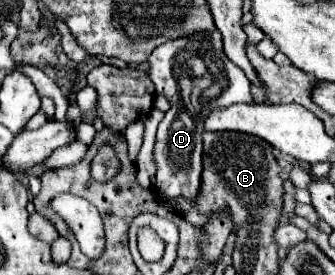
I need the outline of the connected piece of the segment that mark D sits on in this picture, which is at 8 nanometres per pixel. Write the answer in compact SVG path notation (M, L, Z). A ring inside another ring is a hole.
M193 34L179 40L165 42L153 50L149 56L149 76L159 94L163 94L171 108L165 112L157 128L157 144L155 144L155 186L161 196L187 196L195 198L201 182L201 152L203 152L203 132L205 132L205 114L215 108L233 106L239 102L253 104L251 82L245 72L235 66L223 52L221 34Z

